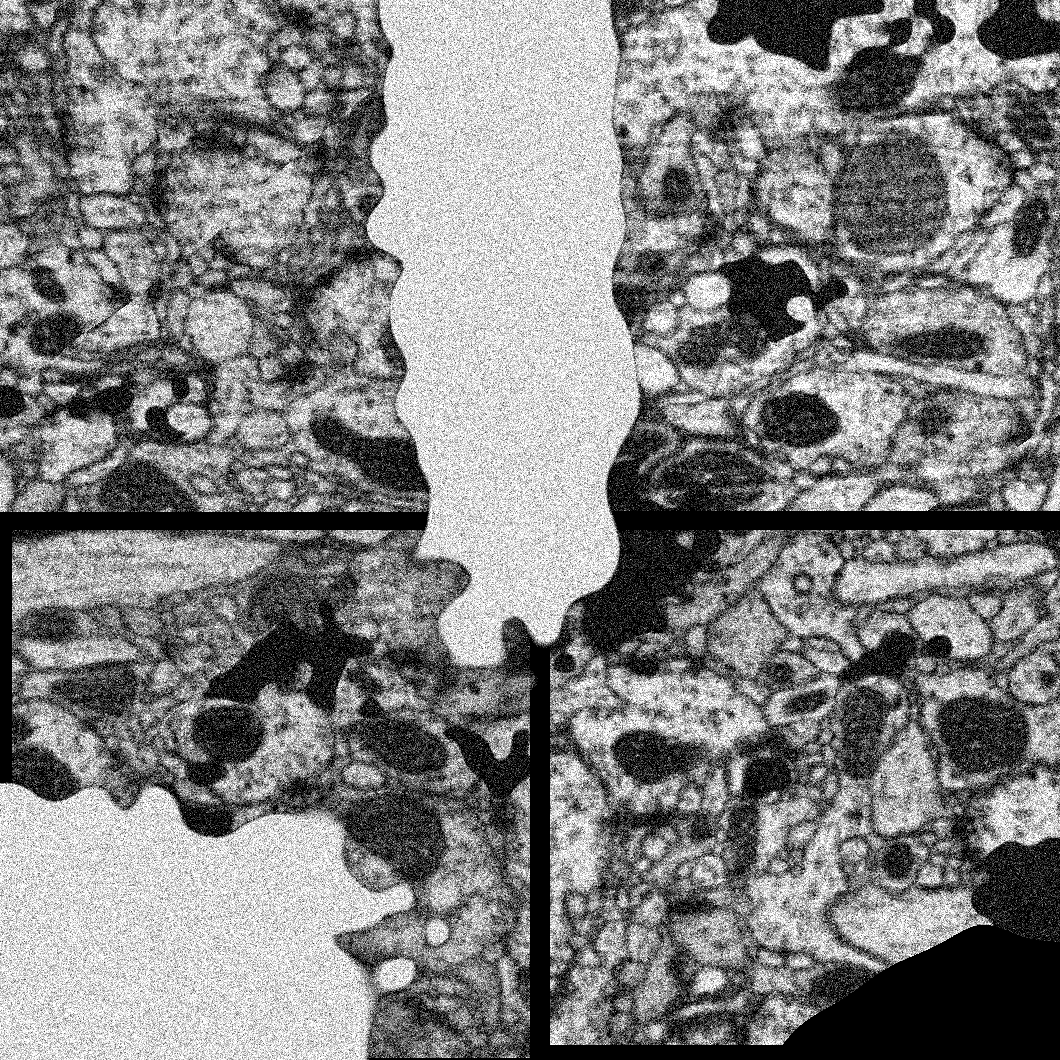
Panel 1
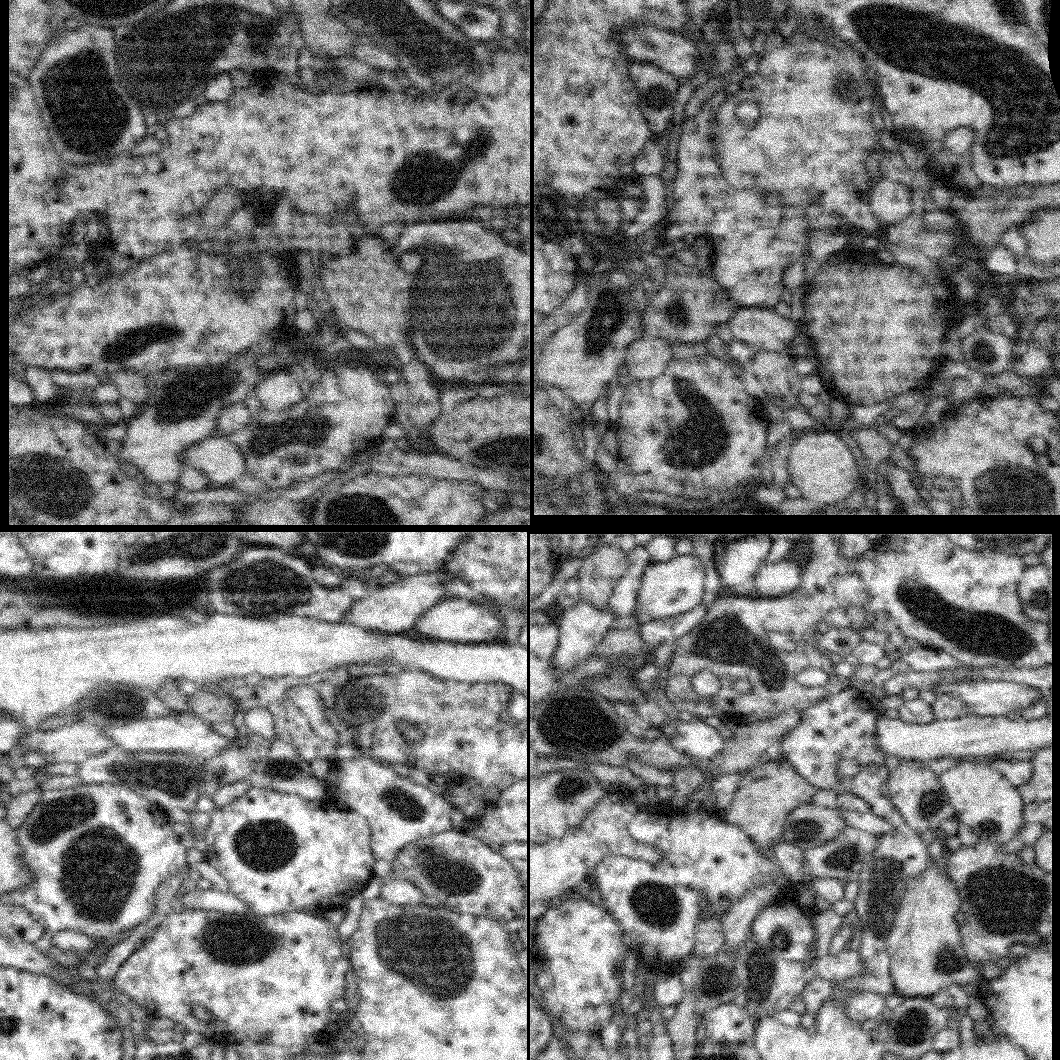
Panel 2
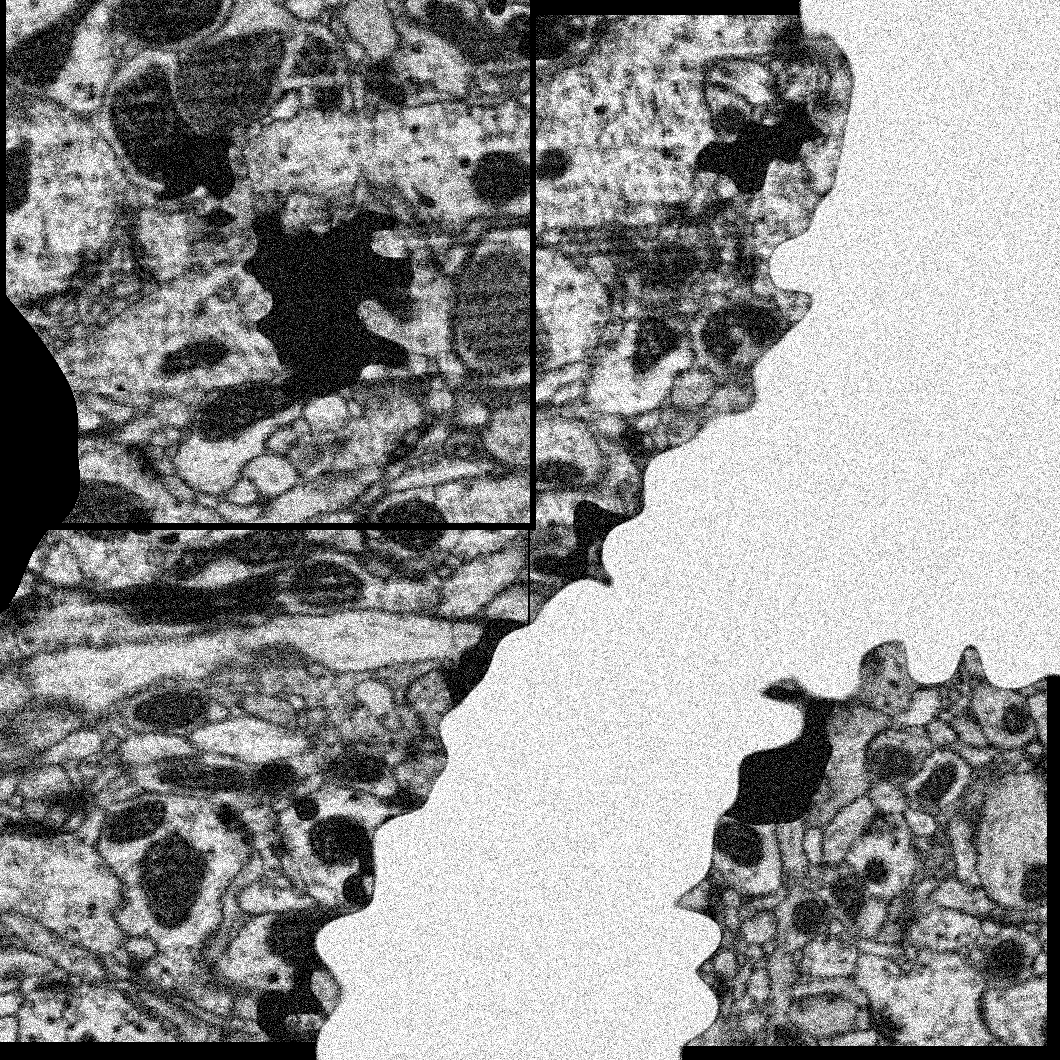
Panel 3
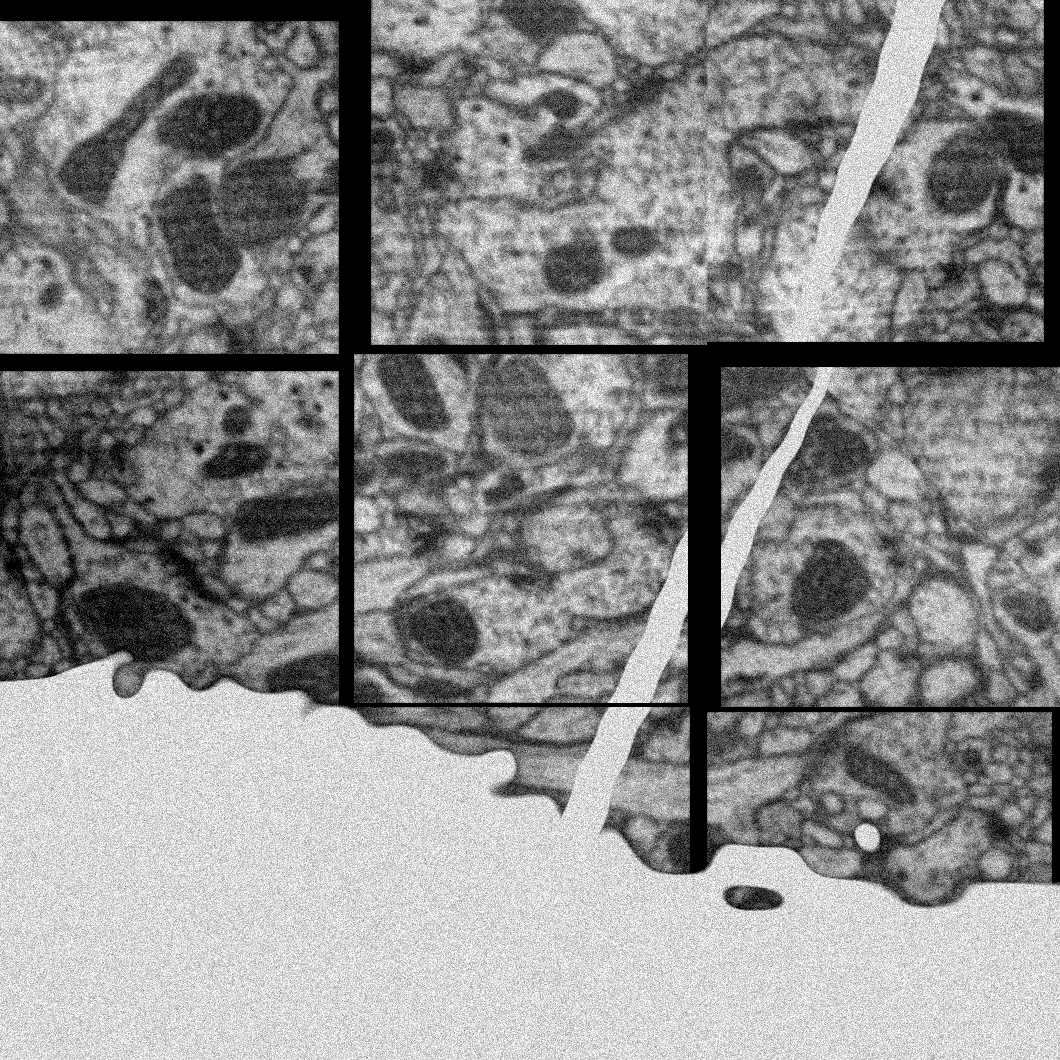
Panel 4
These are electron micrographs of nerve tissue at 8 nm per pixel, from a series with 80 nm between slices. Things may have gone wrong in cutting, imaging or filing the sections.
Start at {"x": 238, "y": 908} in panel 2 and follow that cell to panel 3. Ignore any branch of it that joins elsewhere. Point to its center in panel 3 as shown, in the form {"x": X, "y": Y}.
{"x": 256, "y": 899}

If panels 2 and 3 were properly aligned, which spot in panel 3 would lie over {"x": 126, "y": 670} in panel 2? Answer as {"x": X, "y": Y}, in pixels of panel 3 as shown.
{"x": 188, "y": 678}

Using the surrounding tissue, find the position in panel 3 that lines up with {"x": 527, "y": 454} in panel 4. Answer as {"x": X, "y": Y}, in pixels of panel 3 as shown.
{"x": 503, "y": 350}

